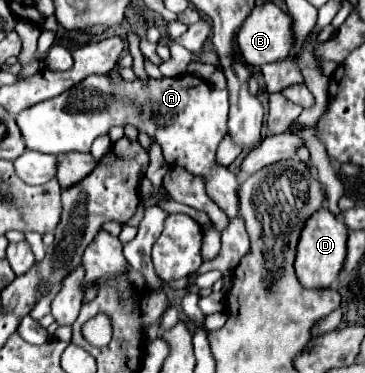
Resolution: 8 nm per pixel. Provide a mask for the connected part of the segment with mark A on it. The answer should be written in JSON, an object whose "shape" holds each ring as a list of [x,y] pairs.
{"shape":[[[92,74],[92,78],[84,78],[80,86],[68,90],[68,94],[60,94],[60,98],[52,98],[52,102],[40,102],[40,106],[32,106],[32,110],[24,110],[16,116],[16,122],[22,130],[24,142],[28,150],[44,152],[44,154],[66,154],[66,152],[90,152],[92,142],[98,136],[106,136],[112,126],[136,126],[138,132],[146,132],[156,144],[160,144],[166,164],[182,166],[190,174],[204,178],[206,194],[212,202],[216,202],[226,216],[238,216],[238,178],[226,166],[216,162],[216,148],[224,134],[228,132],[228,90],[216,90],[202,78],[194,74],[184,74],[178,78],[162,76],[160,80],[150,78],[144,82],[138,76],[134,80],[120,78],[118,82],[110,80],[110,74]]]}

